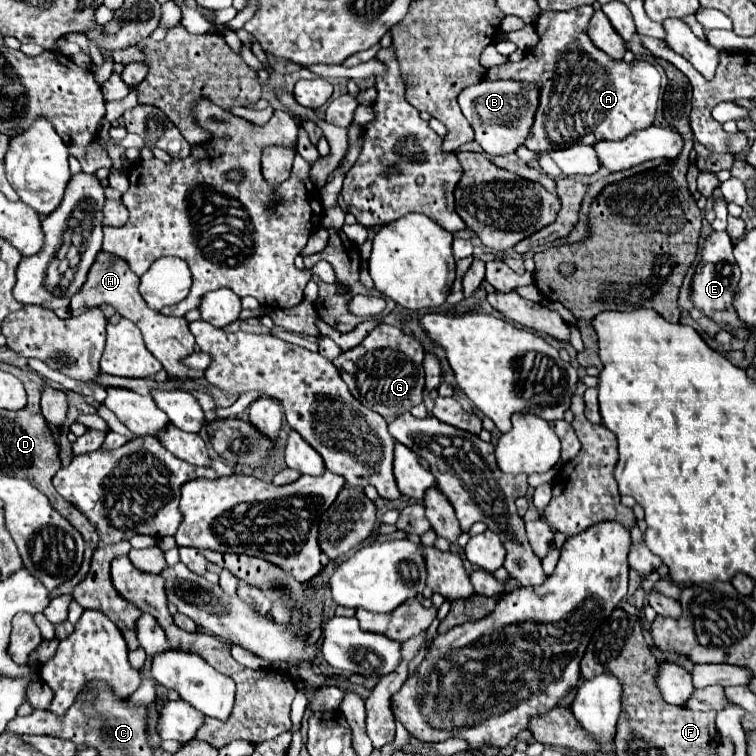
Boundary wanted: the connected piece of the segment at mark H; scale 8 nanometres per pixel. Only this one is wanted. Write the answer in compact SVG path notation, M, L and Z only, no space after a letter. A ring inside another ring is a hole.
M101 250L97 254L95 264L89 270L87 282L73 296L71 308L73 310L75 308L93 308L103 302L111 304L123 318L129 318L131 322L135 322L139 326L139 330L143 332L145 346L151 350L151 354L155 354L161 360L169 378L199 378L199 376L203 376L203 370L191 370L181 364L181 358L191 354L193 346L195 346L195 338L189 332L189 322L185 318L173 318L173 316L167 318L167 316L161 316L161 312L151 310L147 306L147 302L143 300L143 296L139 294L139 276L135 272L131 272L131 268L127 268L127 262L123 258Z

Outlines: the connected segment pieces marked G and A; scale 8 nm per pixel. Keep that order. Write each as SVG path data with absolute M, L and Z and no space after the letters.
M379 324L367 334L367 338L359 346L339 354L333 364L337 366L351 394L363 406L379 412L385 422L393 422L403 412L409 412L423 400L423 356L423 348L417 340L395 326Z
M593 6L573 8L567 12L541 12L535 24L535 30L539 34L537 46L521 62L507 62L483 74L483 80L519 80L539 86L539 108L535 112L533 130L525 140L525 146L529 150L561 150L575 144L595 144L599 140L623 140L633 130L647 128L655 120L661 82L657 68L647 60L615 60L603 50L595 48L593 40L587 34L591 16Z

